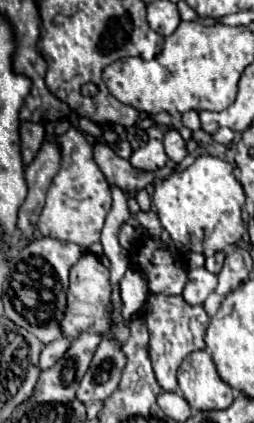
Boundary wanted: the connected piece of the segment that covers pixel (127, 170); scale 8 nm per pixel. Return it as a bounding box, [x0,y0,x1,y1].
[94,141,174,193]

